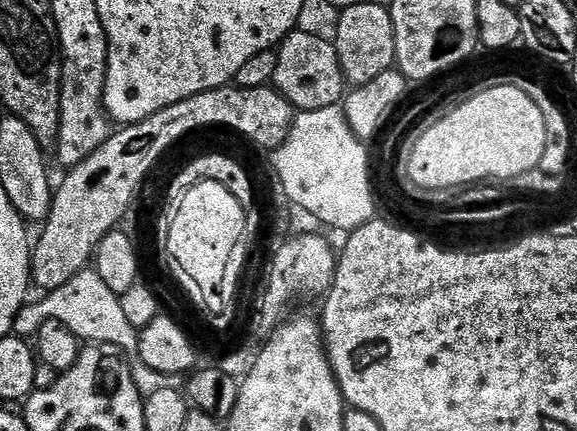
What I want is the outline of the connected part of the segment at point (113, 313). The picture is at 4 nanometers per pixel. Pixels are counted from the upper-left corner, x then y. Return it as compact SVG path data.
M96 269L81 270L66 284L46 293L41 306L42 315L57 317L61 323L67 324L77 338L83 342L96 344L99 342L118 346L122 353L133 354L138 348L140 333L131 325L124 315L120 295L107 287Z

